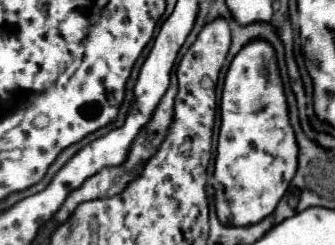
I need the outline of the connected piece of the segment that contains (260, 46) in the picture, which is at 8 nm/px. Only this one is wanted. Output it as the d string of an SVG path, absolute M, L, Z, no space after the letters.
M265 40L249 42L231 62L231 68L225 76L223 96L221 96L221 128L219 128L219 144L217 144L217 158L215 158L215 180L217 184L217 208L225 210L221 212L221 220L231 226L251 226L255 222L261 222L267 218L277 202L283 198L283 194L289 188L289 182L293 180L298 169L299 148L295 142L293 128L289 124L287 116L287 102L283 94L281 78L275 76L271 82L267 82L267 70L271 58L275 56L273 48Z

